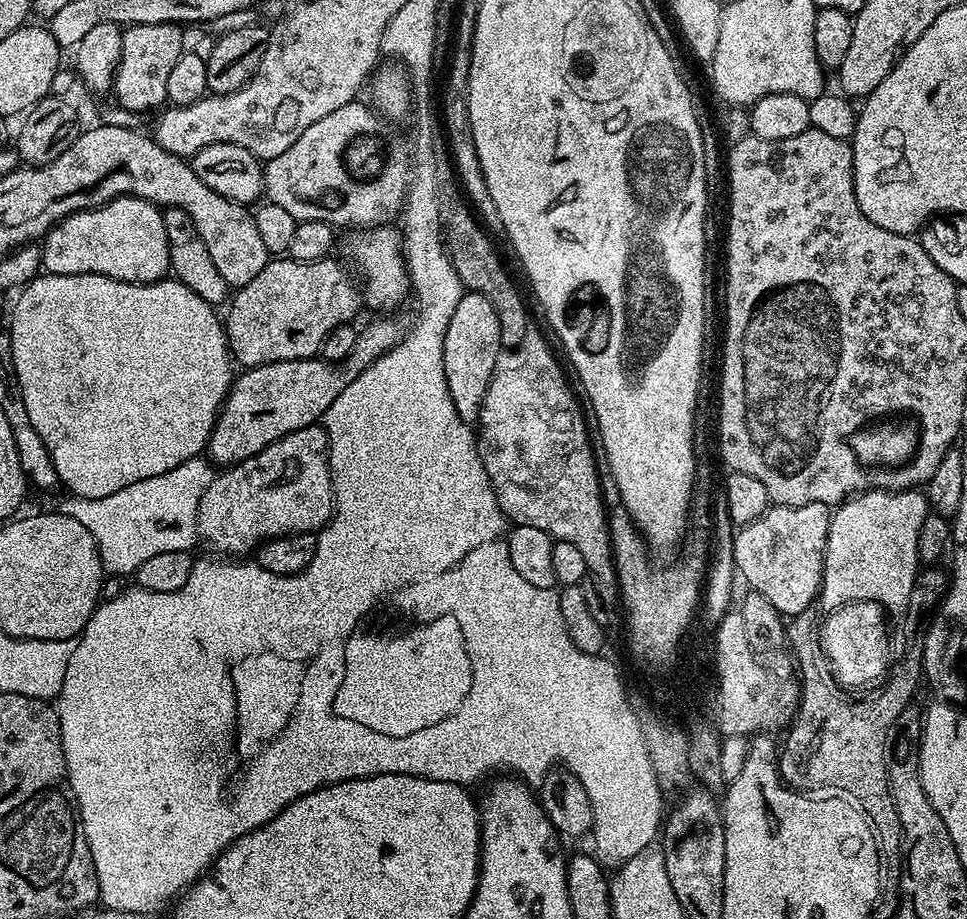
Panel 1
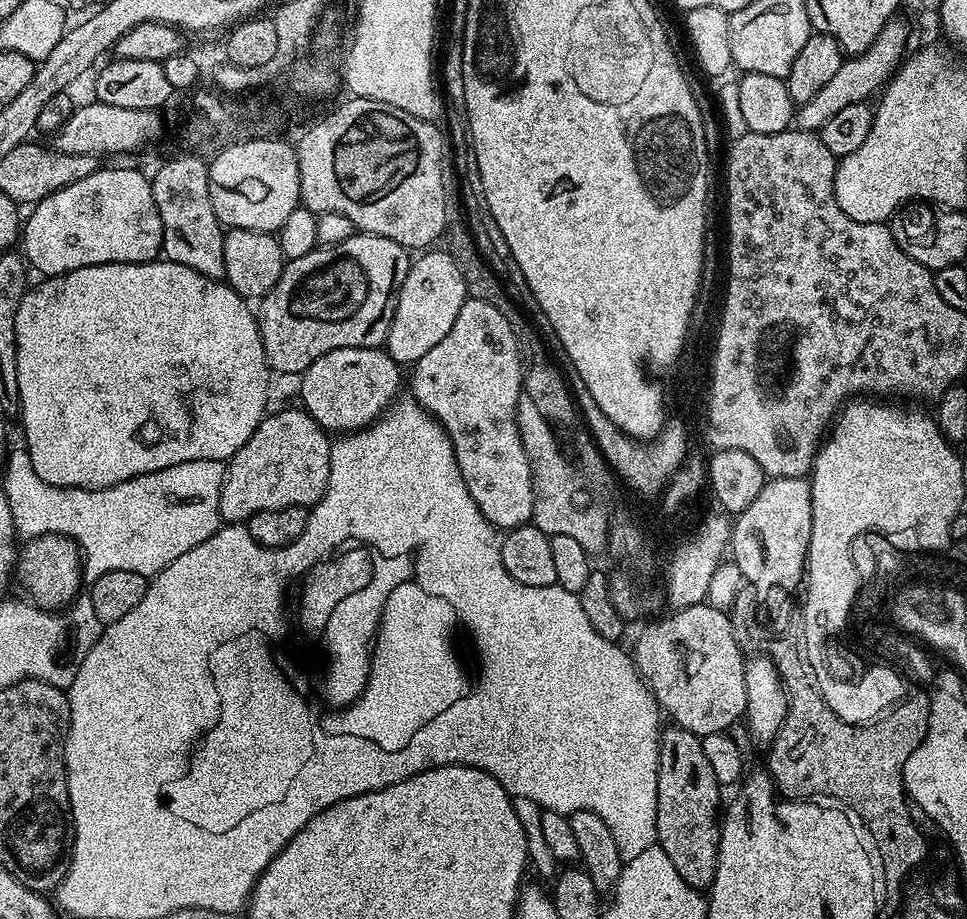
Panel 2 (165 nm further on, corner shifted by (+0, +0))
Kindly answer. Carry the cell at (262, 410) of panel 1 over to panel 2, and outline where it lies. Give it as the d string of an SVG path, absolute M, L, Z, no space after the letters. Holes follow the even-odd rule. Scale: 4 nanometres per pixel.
M424 250L420 256L411 261L406 278L400 287L400 294L396 297L396 309L394 318L390 322L390 330L386 341L386 350L390 358L394 358L401 366L415 366L422 358L422 354L427 354L429 350L434 350L446 334L450 334L450 326L454 326L454 318L458 318L458 310L462 310L465 300L469 299L468 287L462 278L462 270L454 262L452 255L447 250L432 252L436 250Z

